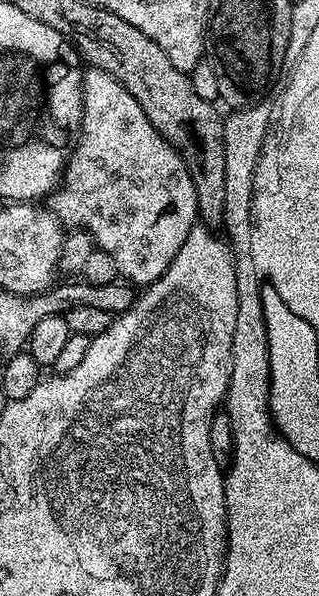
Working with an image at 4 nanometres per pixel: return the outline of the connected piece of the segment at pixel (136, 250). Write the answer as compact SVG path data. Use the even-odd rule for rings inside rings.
M89 67L83 73L81 92L85 99L85 111L81 115L81 128L76 134L75 144L65 163L63 180L56 192L48 198L48 208L62 226L73 231L88 231L93 237L94 246L115 259L117 272L126 282L137 287L150 285L152 281L158 281L161 278L163 271L167 271L167 267L171 267L171 259L175 259L175 255L179 255L179 247L183 247L183 239L187 239L187 235L194 225L198 224L195 183L191 183L191 175L187 171L185 160L179 155L179 151L171 143L167 143L167 139L163 139L163 135L159 135L159 131L155 131L155 127L151 127L151 119L147 119L147 115L143 115L143 107L139 107L139 103L135 103L135 95L131 95L131 91L127 91L127 87L123 87L123 83L116 81L107 71Z

